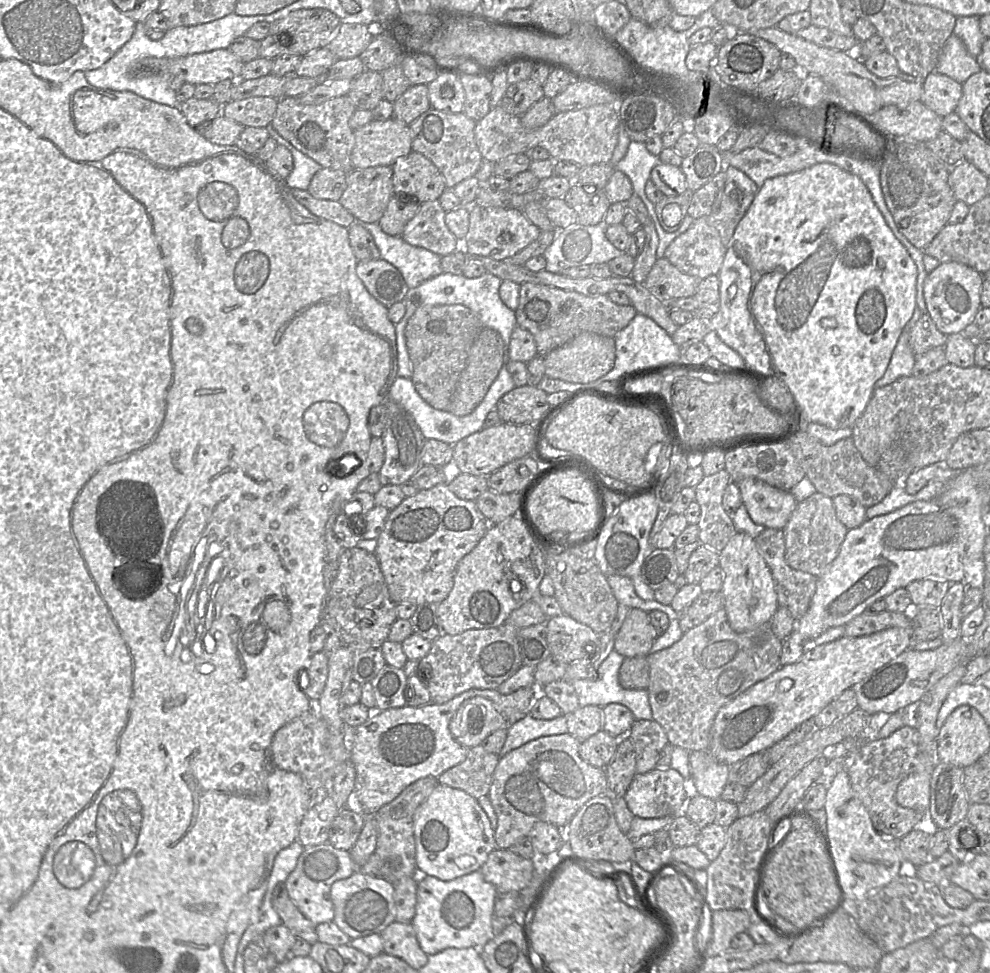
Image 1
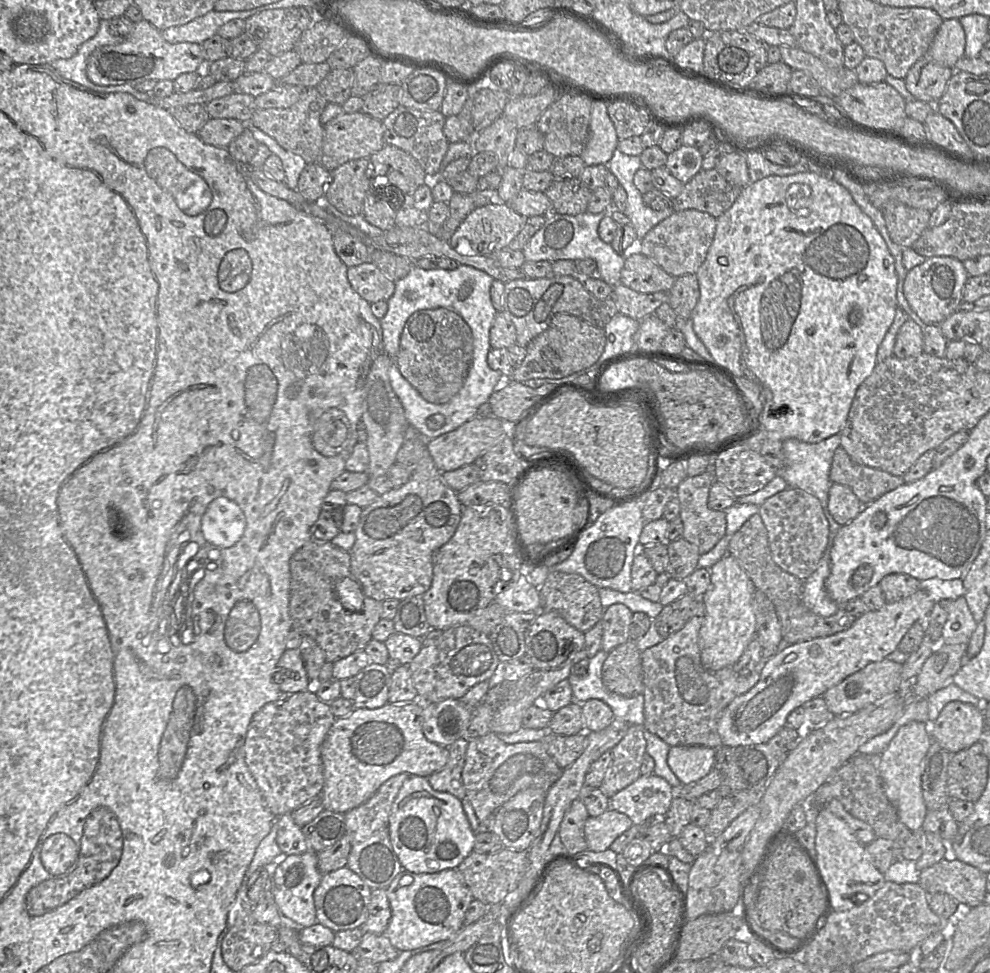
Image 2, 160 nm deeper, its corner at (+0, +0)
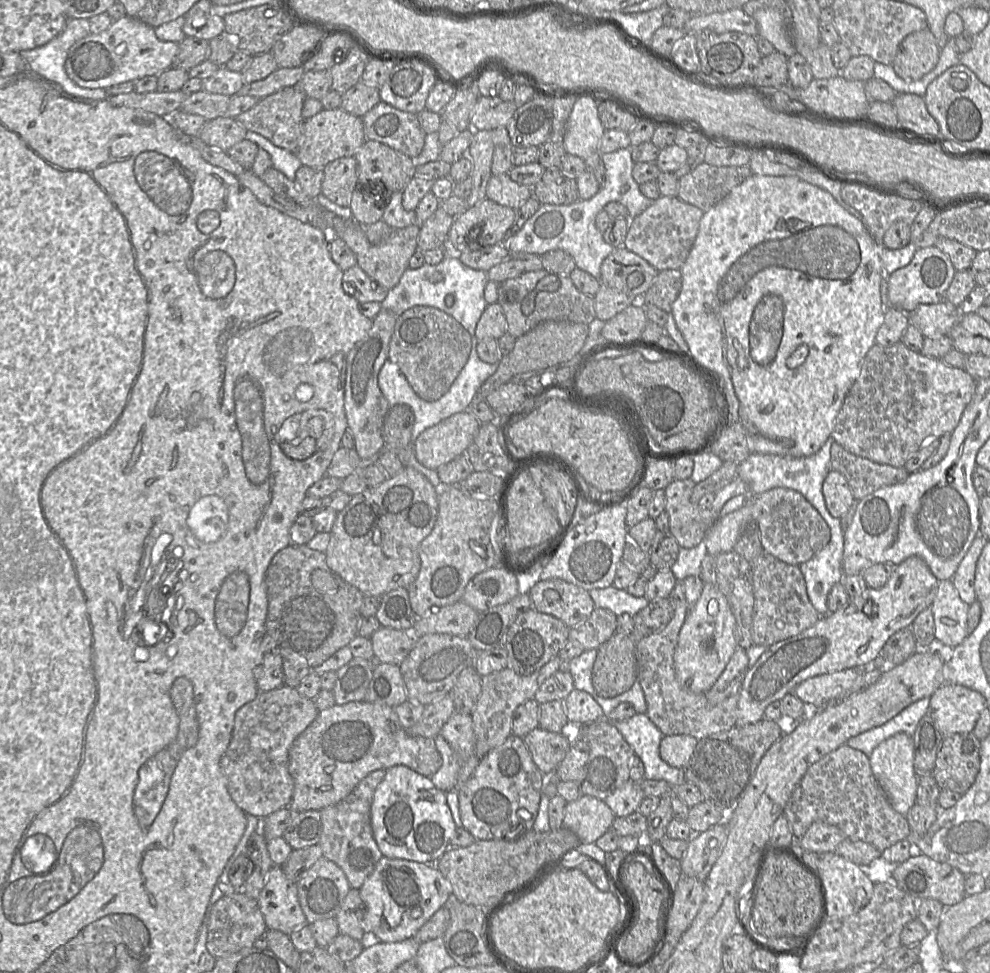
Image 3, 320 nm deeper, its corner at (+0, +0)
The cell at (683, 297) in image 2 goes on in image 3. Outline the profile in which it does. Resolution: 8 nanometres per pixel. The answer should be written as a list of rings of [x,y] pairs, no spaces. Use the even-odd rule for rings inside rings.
[[[665,269],[658,272],[651,286],[641,297],[642,305],[655,305],[671,312],[671,307],[682,287],[682,274],[679,269]]]

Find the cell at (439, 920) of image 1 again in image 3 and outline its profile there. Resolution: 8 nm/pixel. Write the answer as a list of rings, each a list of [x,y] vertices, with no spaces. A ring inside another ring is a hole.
[[[385,856],[358,890],[365,905],[361,927],[369,934],[369,939],[380,942],[400,942],[412,938],[452,895],[449,881],[434,864]]]

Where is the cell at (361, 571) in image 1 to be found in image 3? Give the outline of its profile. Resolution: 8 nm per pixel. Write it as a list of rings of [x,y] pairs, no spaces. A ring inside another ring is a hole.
[[[290,543],[271,559],[265,574],[265,585],[268,598],[266,634],[274,638],[279,653],[280,648],[286,648],[303,657],[311,668],[317,667],[358,635],[358,625],[362,618],[360,608],[364,595],[328,566],[324,552],[311,549],[306,544]],[[316,569],[328,572],[335,580],[337,589],[326,592],[316,590],[311,582],[311,574]]]

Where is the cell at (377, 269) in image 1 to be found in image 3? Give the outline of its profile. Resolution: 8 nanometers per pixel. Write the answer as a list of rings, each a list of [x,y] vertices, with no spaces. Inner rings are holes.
[[[357,265],[343,272],[342,287],[348,295],[354,297],[359,303],[381,303],[389,292],[389,289],[379,285]]]

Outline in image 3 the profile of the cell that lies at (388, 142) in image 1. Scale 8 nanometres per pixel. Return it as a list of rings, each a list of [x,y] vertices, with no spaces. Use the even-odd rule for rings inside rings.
[[[341,108],[326,110],[304,121],[301,145],[296,155],[304,166],[323,169],[328,163],[342,157],[352,157],[366,141],[362,118]]]

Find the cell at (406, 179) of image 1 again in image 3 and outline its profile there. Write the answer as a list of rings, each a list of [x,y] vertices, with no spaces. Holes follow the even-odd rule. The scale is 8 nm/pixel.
[[[366,140],[353,157],[357,162],[357,175],[361,186],[375,183],[380,184],[388,193],[403,192],[415,176],[416,165],[410,157],[378,141]]]

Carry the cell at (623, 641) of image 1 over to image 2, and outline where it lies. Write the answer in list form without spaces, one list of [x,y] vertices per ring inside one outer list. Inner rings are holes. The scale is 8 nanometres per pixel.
[[[613,604],[604,609],[601,619],[603,635],[601,649],[609,653],[629,640],[629,626],[633,612],[623,604]]]

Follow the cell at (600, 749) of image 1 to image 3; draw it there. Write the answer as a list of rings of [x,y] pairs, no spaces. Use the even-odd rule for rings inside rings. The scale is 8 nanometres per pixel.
[[[537,727],[523,737],[533,762],[543,775],[554,773],[572,742],[572,733],[550,732]]]

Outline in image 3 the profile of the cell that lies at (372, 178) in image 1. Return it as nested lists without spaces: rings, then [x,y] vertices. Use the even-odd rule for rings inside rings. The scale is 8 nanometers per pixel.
[[[353,156],[338,158],[322,170],[321,193],[331,202],[349,207],[352,194],[359,186],[356,159]]]

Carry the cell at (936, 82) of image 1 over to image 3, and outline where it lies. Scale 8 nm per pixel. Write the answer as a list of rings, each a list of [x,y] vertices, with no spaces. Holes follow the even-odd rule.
[[[929,28],[913,32],[901,42],[891,64],[906,82],[921,79],[938,63],[940,48]]]

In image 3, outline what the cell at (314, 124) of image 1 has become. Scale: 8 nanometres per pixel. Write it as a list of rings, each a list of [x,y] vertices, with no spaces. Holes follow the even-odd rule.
[[[299,86],[286,87],[259,99],[255,106],[239,114],[235,120],[246,130],[255,132],[275,146],[284,148],[296,155],[303,134],[305,120],[302,117],[302,108],[306,98],[306,94]]]

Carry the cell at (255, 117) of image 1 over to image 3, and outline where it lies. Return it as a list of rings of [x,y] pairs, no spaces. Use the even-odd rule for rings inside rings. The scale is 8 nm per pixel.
[[[201,90],[189,94],[180,110],[188,114],[201,115],[208,121],[226,115],[229,101],[230,96]]]

